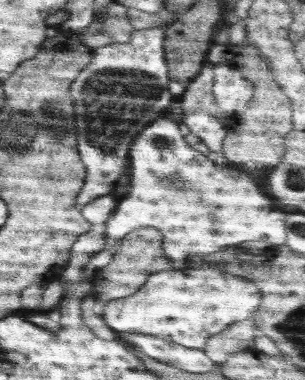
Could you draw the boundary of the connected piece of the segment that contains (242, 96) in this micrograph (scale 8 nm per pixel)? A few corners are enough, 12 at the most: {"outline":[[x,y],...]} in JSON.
{"outline":[[224,64],[213,65],[212,94],[226,112],[242,112],[254,85]]}

